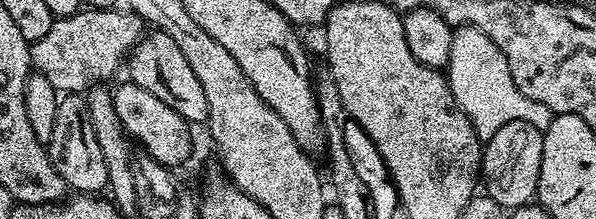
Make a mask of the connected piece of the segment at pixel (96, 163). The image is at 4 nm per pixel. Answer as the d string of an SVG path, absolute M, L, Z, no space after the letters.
M68 93L59 100L56 111L56 124L52 131L52 139L48 143L48 152L52 167L56 167L56 175L64 179L64 183L75 194L98 195L108 186L108 167L105 166L99 143L93 133L92 123L86 113L85 96Z

